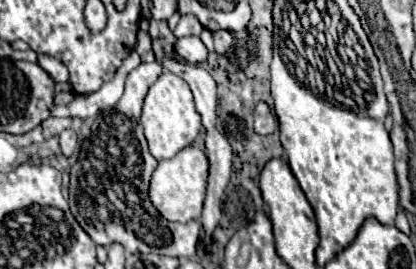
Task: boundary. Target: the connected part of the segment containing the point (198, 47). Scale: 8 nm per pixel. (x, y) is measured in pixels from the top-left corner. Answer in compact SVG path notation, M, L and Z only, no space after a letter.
M195 35L177 39L175 51L183 61L189 61L189 63L203 63L203 61L207 61L207 55L209 55L203 41L199 37L195 37Z

